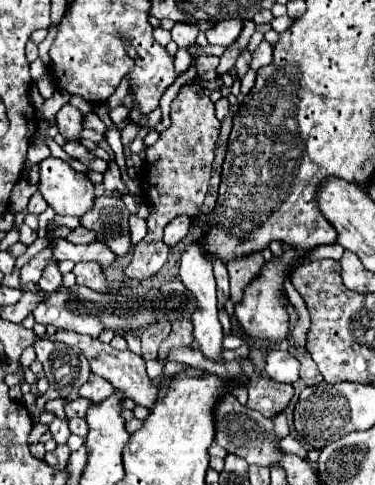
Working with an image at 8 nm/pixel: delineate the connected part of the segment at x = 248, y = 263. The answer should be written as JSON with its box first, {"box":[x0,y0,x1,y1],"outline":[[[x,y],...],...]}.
{"box":[226,252,264,304],"outline":[[[260,252],[236,258],[236,260],[232,260],[232,262],[226,264],[228,276],[230,276],[230,300],[234,304],[240,302],[244,286],[260,272],[262,266],[264,266],[264,258],[262,258]]]}

